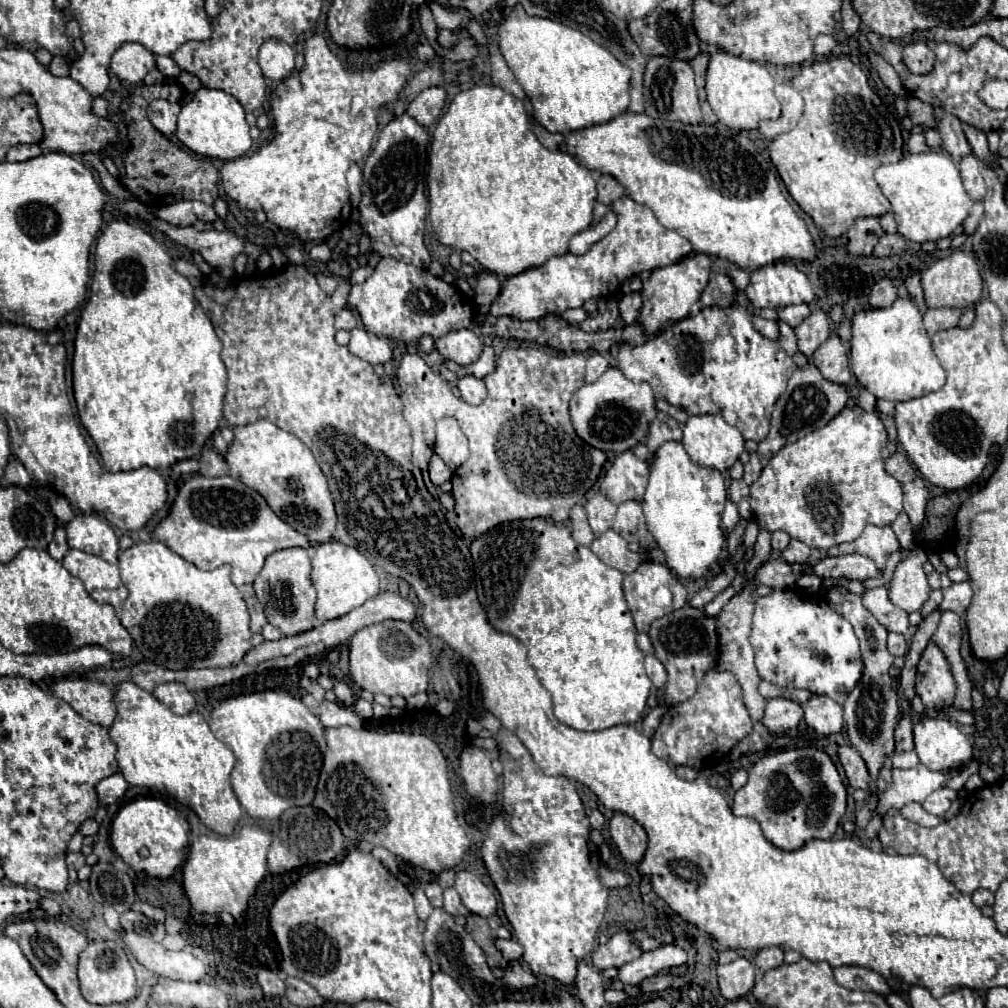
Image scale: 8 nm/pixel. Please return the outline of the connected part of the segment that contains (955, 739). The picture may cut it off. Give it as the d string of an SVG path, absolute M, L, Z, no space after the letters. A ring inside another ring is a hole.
M924 717L914 725L914 749L920 763L934 771L944 771L972 761L968 737L948 719Z

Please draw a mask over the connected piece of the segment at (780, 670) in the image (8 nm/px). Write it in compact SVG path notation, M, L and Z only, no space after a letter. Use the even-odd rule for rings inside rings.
M772 589L768 595L758 597L754 619L752 619L750 643L756 651L756 669L762 679L778 687L808 689L812 693L826 695L838 701L840 705L844 703L852 687L858 683L860 673L862 673L860 645L852 631L852 625L844 617L840 617L836 611L832 611L822 597L814 597L812 594Z

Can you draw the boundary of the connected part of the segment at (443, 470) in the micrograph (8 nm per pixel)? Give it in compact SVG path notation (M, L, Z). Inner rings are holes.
M434 455L432 461L430 461L430 481L432 481L436 487L440 487L444 481L450 479L450 475L452 475L452 471L444 465L444 461L442 461L438 455Z

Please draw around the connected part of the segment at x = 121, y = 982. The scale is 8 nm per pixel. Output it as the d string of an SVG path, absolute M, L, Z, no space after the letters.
M90 941L88 947L80 953L78 979L80 979L80 991L88 1003L112 1005L130 1001L136 995L134 969L128 963L126 951L116 941Z

